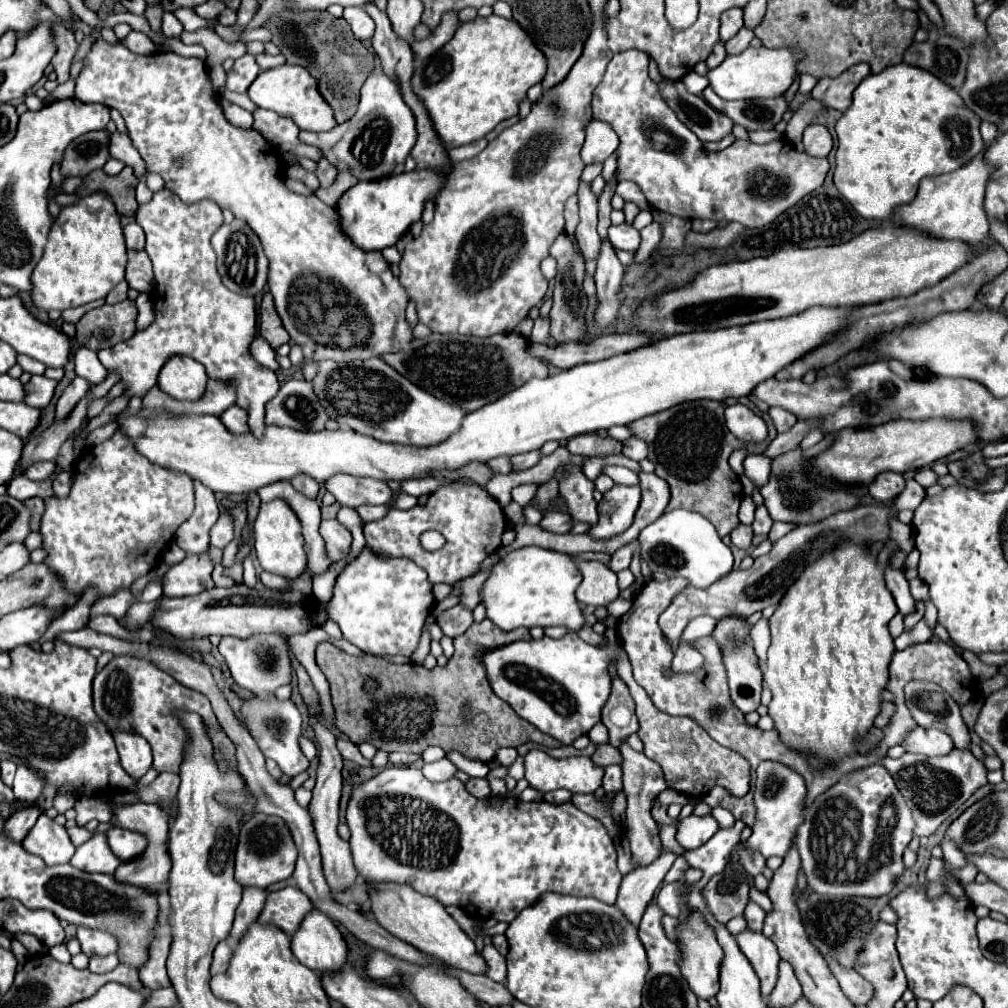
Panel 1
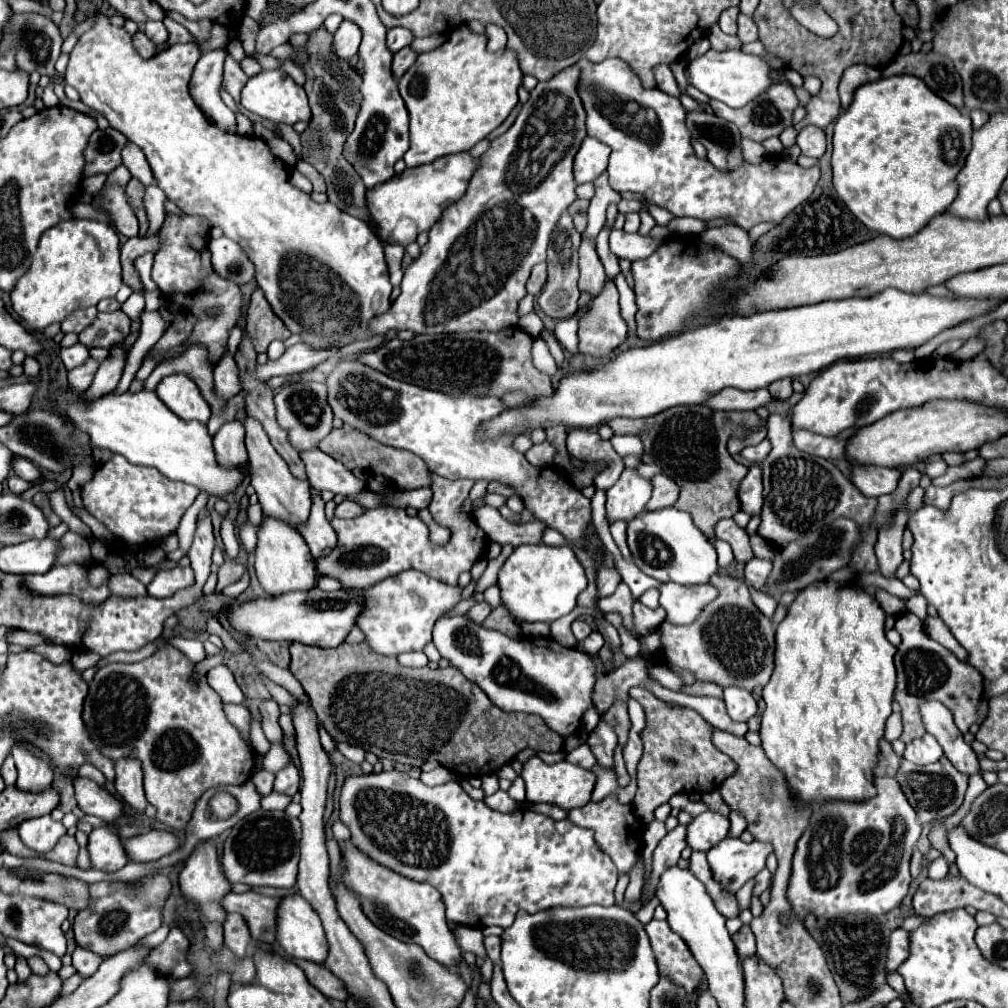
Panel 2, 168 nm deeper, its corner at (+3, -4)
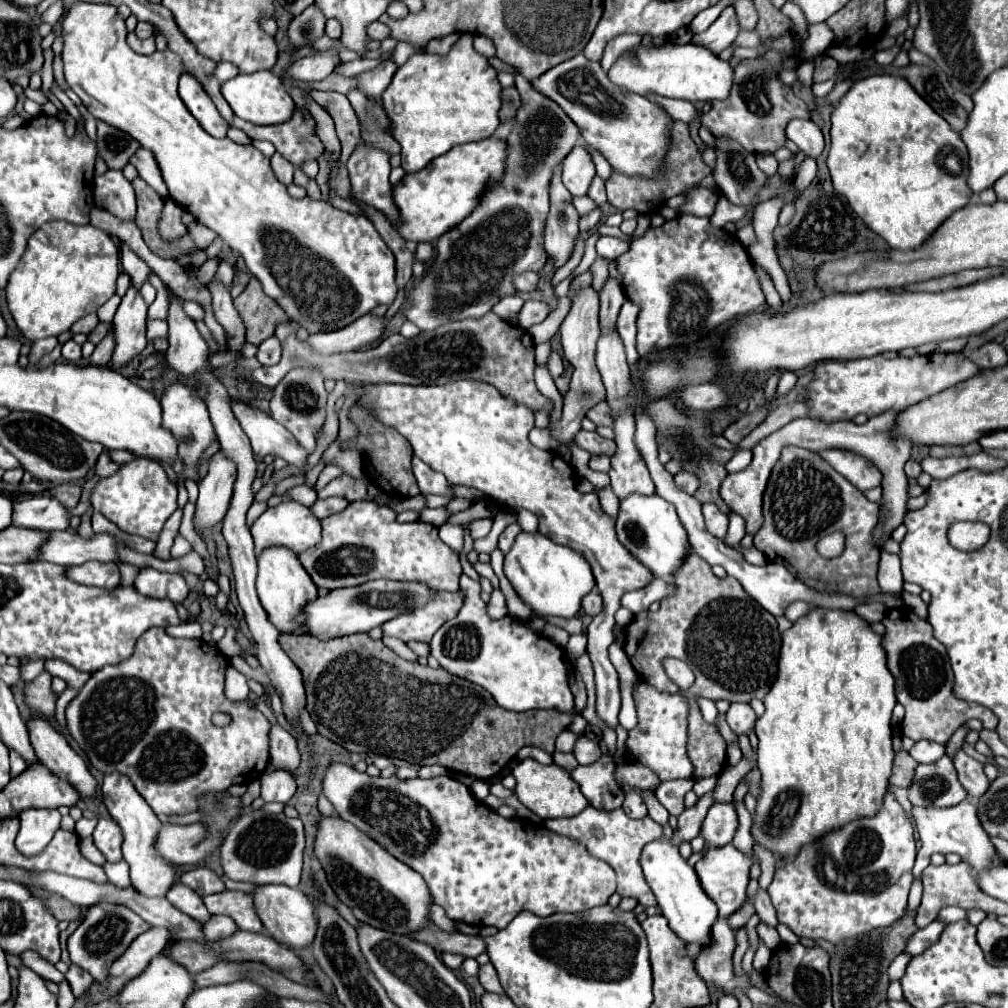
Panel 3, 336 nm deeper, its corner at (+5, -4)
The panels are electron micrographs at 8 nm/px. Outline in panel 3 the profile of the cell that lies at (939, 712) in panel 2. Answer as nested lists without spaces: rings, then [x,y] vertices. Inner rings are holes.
[[[963,749],[955,751],[953,763],[959,773],[959,781],[967,789],[967,793],[971,797],[981,797],[989,787],[989,779],[983,773],[983,765],[979,761],[971,759]]]

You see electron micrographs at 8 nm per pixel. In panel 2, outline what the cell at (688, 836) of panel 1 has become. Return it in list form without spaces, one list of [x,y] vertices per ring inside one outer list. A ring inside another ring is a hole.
[[[717,811],[701,813],[687,827],[687,843],[693,851],[709,851],[729,835],[729,825],[729,817]]]

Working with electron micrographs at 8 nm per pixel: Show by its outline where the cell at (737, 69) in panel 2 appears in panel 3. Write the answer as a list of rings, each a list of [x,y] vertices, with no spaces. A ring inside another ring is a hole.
[[[667,43],[665,47],[649,47],[645,49],[643,45],[633,51],[633,55],[629,57],[629,53],[625,53],[609,71],[609,79],[613,83],[617,83],[621,89],[625,91],[633,91],[633,93],[639,93],[639,95],[649,95],[649,93],[659,93],[659,95],[665,95],[665,97],[675,97],[675,99],[685,99],[685,101],[723,101],[723,99],[729,99],[729,93],[731,93],[731,85],[733,85],[733,65],[719,59],[719,55],[711,53],[709,49],[705,47],[699,47],[699,45],[675,45],[675,43]]]

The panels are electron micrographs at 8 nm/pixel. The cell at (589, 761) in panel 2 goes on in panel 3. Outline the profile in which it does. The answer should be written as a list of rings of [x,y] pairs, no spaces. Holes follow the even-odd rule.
[[[555,751],[555,753],[553,753],[553,761],[555,761],[557,765],[561,765],[561,767],[569,769],[569,771],[573,771],[573,767],[577,767],[577,765],[579,765],[573,753],[559,753],[559,751]]]

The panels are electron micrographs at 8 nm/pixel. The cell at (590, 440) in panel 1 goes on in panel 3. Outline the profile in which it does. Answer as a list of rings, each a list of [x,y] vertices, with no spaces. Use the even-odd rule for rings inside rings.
[[[583,429],[573,437],[573,443],[579,445],[581,449],[589,451],[591,455],[611,457],[615,453],[615,443],[611,439],[603,439],[599,433],[589,433],[589,431],[583,431]]]

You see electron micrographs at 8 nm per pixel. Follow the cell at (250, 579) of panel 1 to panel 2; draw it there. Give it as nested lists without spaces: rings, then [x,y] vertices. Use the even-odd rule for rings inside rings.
[[[245,519],[245,523],[239,527],[239,539],[247,553],[253,551],[255,543],[257,543],[257,525],[253,525],[249,519]]]

